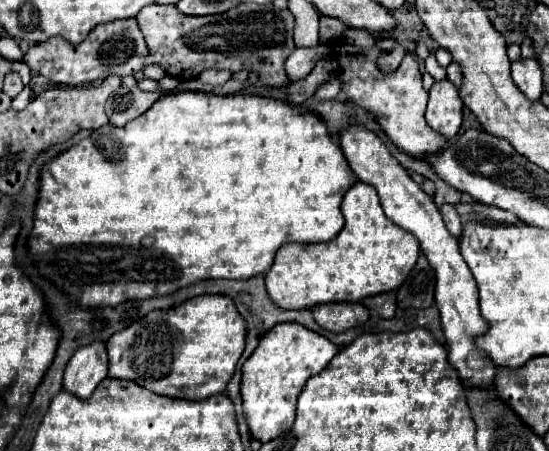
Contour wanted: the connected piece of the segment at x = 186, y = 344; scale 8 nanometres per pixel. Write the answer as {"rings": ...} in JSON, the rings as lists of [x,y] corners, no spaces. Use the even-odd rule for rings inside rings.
{"rings":[[[206,294],[186,300],[184,304],[170,310],[154,310],[128,326],[126,330],[114,334],[106,342],[108,358],[110,358],[110,378],[132,380],[154,394],[164,394],[172,398],[184,400],[204,400],[212,394],[220,394],[226,390],[236,364],[244,352],[246,342],[246,322],[238,314],[234,300],[222,294]]]}

